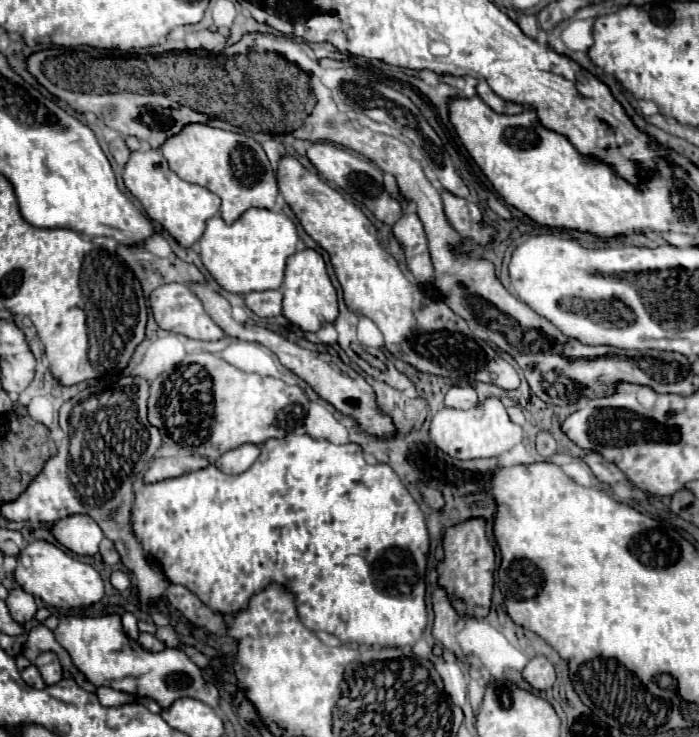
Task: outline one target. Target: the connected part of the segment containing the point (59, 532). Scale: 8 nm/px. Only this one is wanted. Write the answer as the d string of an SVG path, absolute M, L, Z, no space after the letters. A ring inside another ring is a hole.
M70 515L54 523L52 529L58 543L76 555L96 555L104 537L102 529L90 515Z

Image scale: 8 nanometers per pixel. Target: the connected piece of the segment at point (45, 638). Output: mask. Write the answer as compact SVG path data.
M38 625L38 627L34 627L34 629L28 633L28 641L26 641L26 647L24 647L24 655L26 655L30 661L34 661L42 651L54 651L54 653L58 655L62 667L68 669L68 671L74 675L74 679L78 681L78 685L82 685L82 689L90 689L90 693L96 691L96 687L72 665L70 655L68 655L66 649L54 639L54 633L52 633L48 627Z

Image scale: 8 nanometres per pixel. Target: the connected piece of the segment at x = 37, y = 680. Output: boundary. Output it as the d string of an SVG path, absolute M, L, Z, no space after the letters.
M30 665L30 667L26 667L26 669L22 671L22 679L24 679L30 687L34 687L34 689L44 689L44 687L46 687L44 679L40 677L40 673L38 673L38 669L36 669L34 665Z

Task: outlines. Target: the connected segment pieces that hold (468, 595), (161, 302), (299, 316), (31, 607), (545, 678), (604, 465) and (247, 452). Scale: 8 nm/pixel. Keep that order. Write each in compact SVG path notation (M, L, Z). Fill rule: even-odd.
M474 517L470 521L464 521L462 525L452 525L450 529L446 529L444 555L446 555L444 561L438 563L438 573L440 573L438 583L448 591L448 595L452 593L464 603L470 603L474 617L486 617L490 611L494 567L496 567L494 547L486 537L486 519Z
M166 283L166 285L160 285L158 289L154 289L150 295L150 307L152 307L156 323L166 331L182 333L186 337L200 339L200 341L218 341L218 339L226 337L226 333L210 319L202 301L184 283Z
M306 247L288 257L282 293L284 293L284 311L282 311L284 317L304 331L318 331L322 327L322 319L332 323L338 315L336 289L328 277L326 263L324 263L322 255L314 249Z
M16 587L10 591L8 599L6 599L6 605L10 609L10 615L14 621L18 623L26 623L30 619L34 619L36 615L36 601L30 593L26 593L24 589Z
M542 655L534 657L534 659L524 667L522 675L524 675L524 679L526 679L534 689L540 689L540 691L550 689L550 687L554 685L554 681L556 681L554 665L552 665L546 657L542 657Z
M588 453L588 455L584 457L584 461L586 461L586 465L592 469L592 473L594 473L600 481L604 481L604 483L608 483L608 485L626 479L626 475L624 475L616 465L610 465L610 461L606 461L606 459L604 459L602 455L598 455L598 453Z
M240 445L228 453L224 453L218 461L216 467L224 473L244 473L256 459L258 459L260 447L258 445Z

